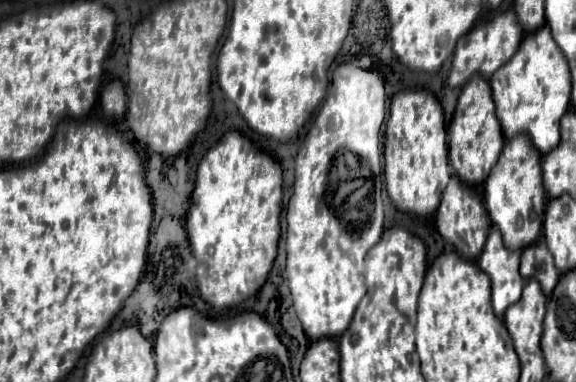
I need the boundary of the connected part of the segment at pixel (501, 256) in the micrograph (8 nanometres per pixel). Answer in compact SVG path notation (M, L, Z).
M491 227L479 257L479 267L491 279L491 303L497 317L503 317L507 307L521 299L523 277L519 275L519 257L519 251L511 251L503 245L499 229Z

